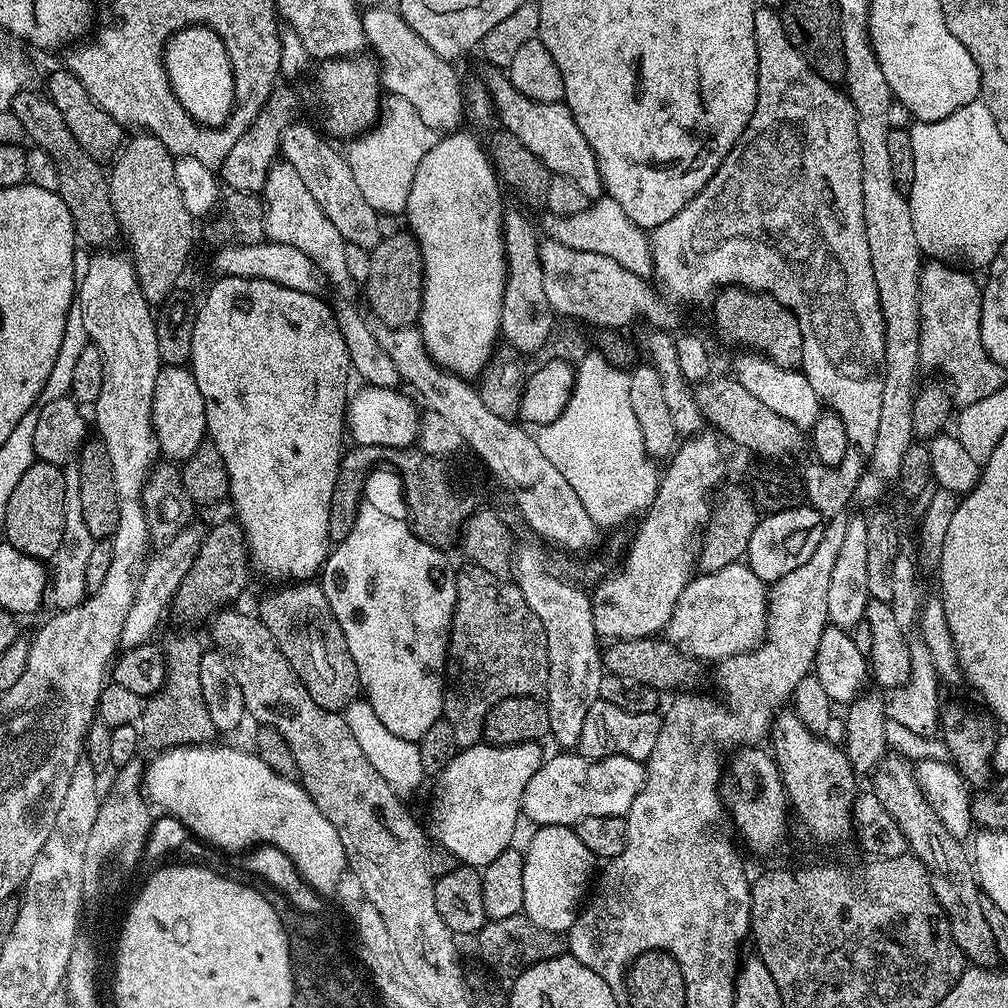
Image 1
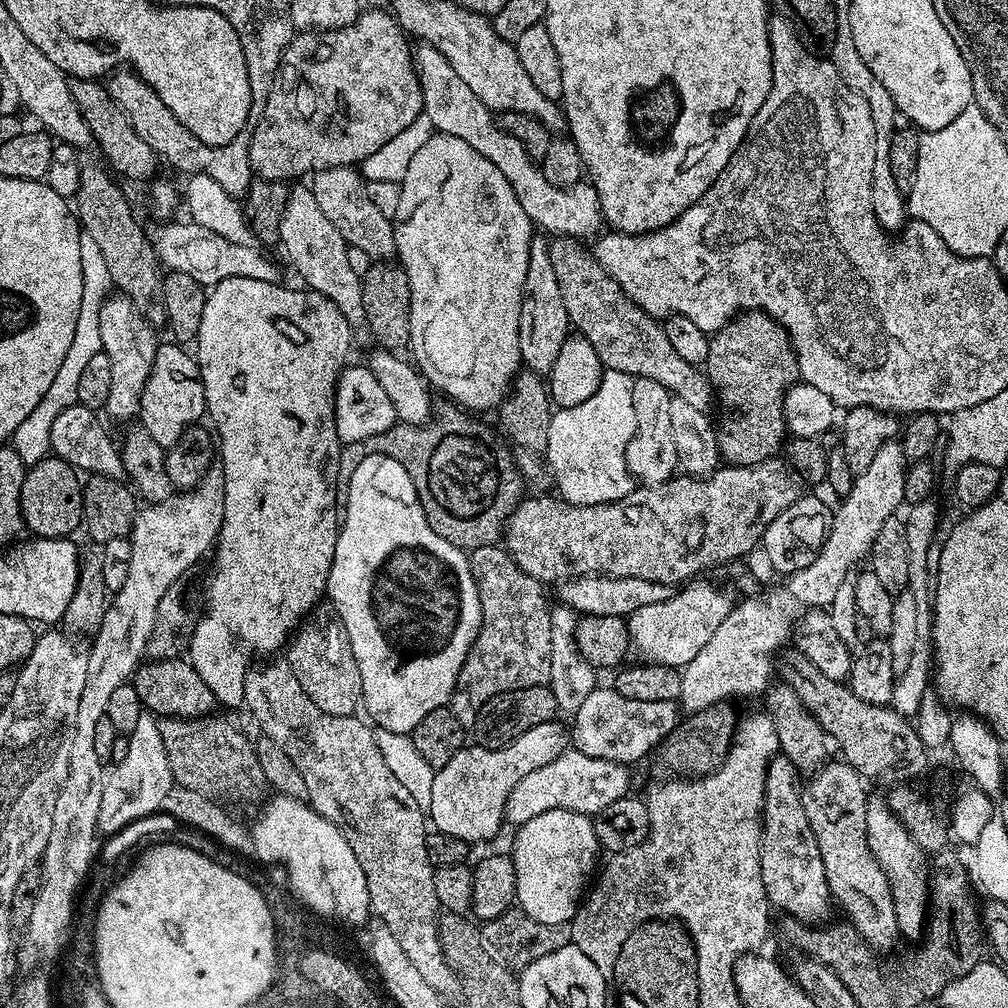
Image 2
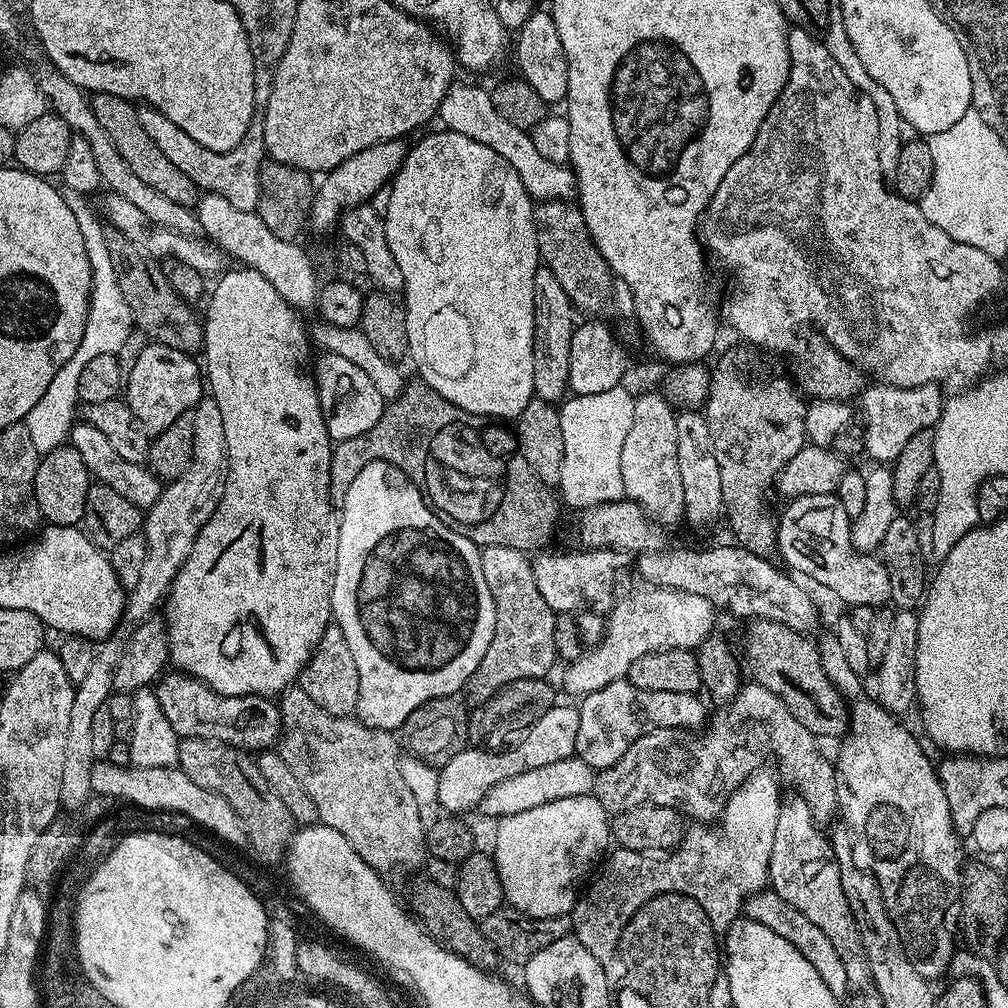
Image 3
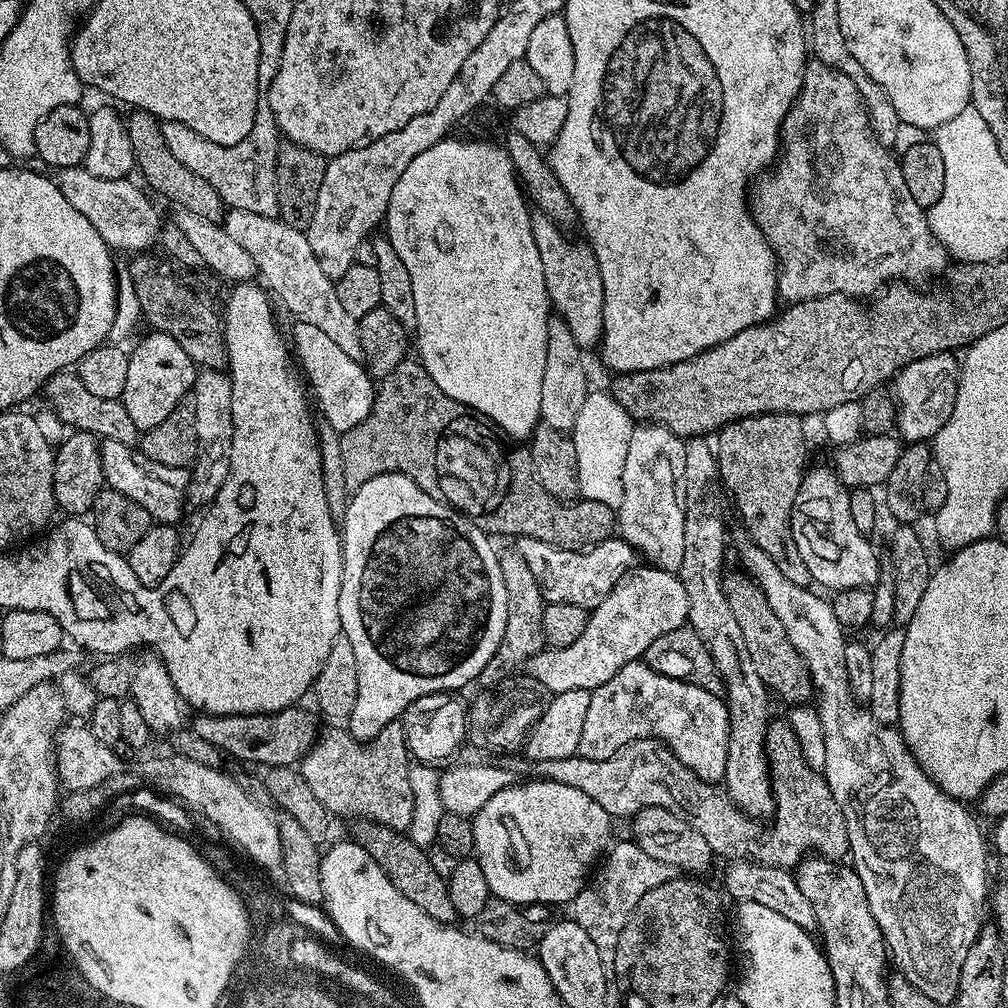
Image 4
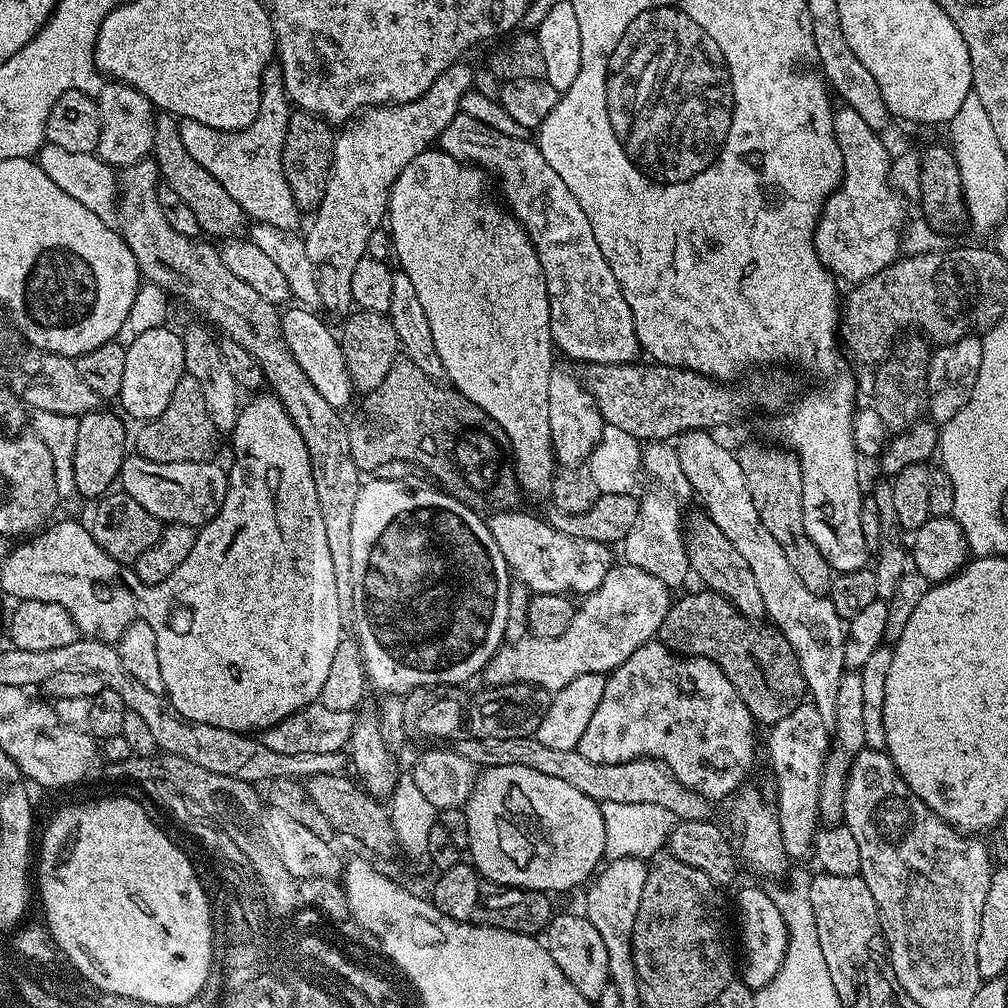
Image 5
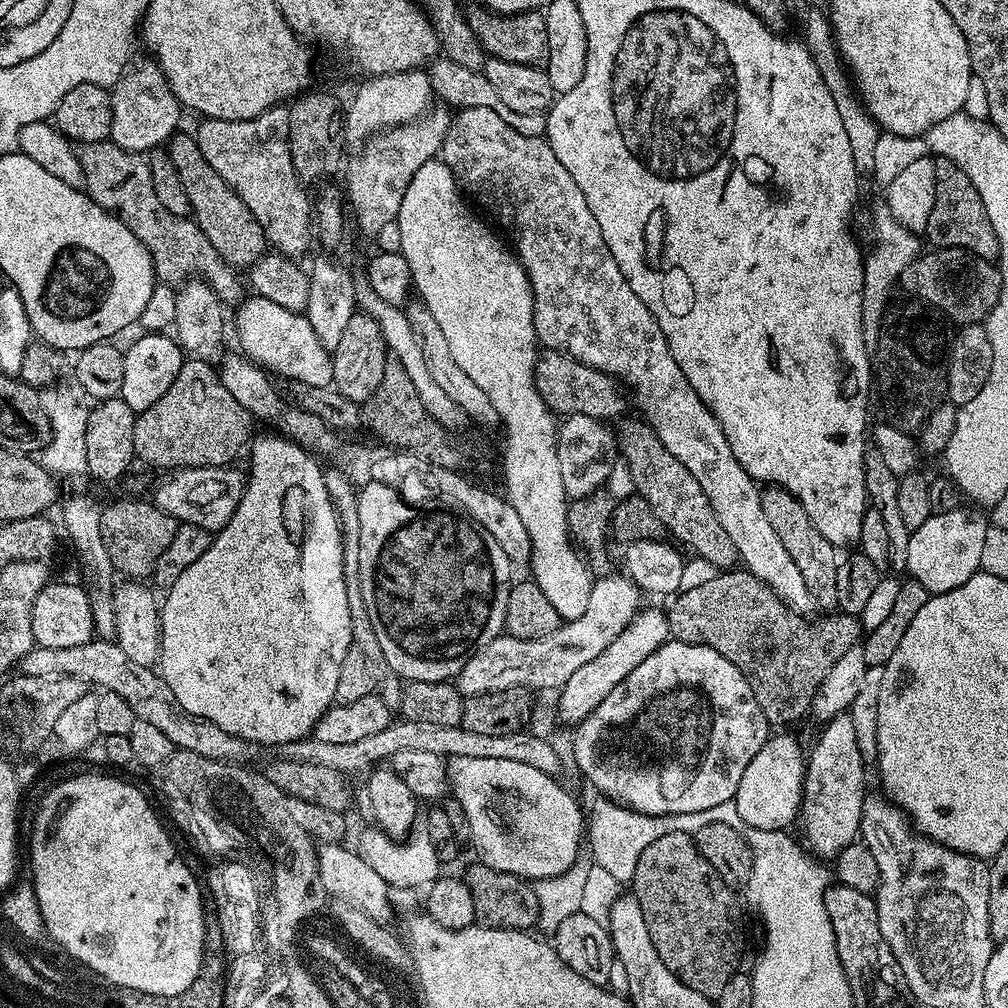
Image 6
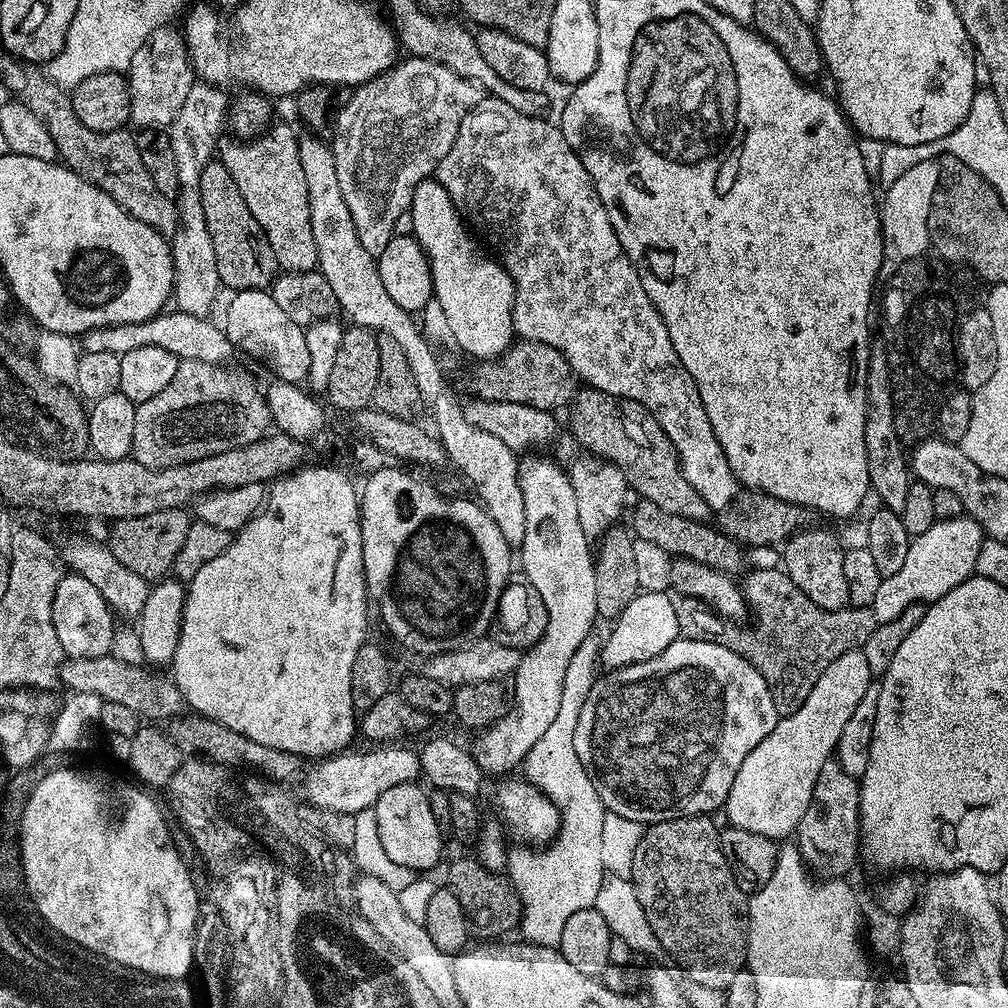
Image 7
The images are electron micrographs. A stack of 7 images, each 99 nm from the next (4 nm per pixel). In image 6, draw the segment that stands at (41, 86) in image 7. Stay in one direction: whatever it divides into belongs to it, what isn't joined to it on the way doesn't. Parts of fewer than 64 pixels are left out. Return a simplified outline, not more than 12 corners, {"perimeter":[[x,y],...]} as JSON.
{"perimeter":[[79,145],[84,191],[150,250],[161,283],[200,277],[221,303],[237,271],[156,197],[148,159]]}

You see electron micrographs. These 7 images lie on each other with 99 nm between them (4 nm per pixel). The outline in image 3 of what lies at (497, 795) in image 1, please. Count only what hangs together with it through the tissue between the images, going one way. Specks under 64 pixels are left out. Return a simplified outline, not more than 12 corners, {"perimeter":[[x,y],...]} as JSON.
{"perimeter":[[557,702],[511,746],[443,761],[438,802],[479,809],[490,786],[576,756],[580,710]]}

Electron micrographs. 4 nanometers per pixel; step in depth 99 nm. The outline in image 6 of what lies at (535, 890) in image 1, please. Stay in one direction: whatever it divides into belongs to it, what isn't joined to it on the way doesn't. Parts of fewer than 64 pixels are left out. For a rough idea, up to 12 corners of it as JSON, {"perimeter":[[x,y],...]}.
{"perimeter":[[451,757],[479,863],[522,880],[577,863],[586,816],[510,758]]}

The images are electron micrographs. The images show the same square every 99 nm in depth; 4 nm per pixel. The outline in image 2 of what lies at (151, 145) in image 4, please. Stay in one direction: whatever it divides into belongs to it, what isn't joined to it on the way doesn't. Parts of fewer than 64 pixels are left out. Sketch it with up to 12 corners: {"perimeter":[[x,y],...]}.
{"perimeter":[[69,79],[117,177],[155,177],[158,157],[99,79]]}

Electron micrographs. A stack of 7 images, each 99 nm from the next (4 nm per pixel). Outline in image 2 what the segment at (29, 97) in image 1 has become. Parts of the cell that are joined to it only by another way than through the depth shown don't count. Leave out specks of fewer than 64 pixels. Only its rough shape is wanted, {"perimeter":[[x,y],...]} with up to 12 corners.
{"perimeter":[[81,163],[81,231],[148,324],[167,320],[147,231],[102,164]]}

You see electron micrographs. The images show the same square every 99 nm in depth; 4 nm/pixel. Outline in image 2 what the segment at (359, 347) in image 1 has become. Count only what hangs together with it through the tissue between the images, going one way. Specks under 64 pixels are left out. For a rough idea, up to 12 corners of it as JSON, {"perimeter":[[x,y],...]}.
{"perimeter":[[293,187],[279,247],[313,292],[365,327],[362,277],[348,243],[314,202]]}

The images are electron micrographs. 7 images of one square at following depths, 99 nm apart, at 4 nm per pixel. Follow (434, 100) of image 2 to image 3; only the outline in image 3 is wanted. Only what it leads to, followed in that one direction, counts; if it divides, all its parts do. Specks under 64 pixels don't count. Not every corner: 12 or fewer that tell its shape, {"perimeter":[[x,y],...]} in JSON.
{"perimeter":[[453,82],[440,103],[447,131],[490,146],[533,201],[571,201],[571,167],[494,110],[487,87]]}

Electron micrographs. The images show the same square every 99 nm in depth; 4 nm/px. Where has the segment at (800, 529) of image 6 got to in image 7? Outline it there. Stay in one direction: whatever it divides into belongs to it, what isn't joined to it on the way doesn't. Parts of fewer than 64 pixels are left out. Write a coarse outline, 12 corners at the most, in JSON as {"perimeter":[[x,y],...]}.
{"perimeter":[[805,527],[784,541],[783,570],[811,602],[849,607],[845,549]]}

